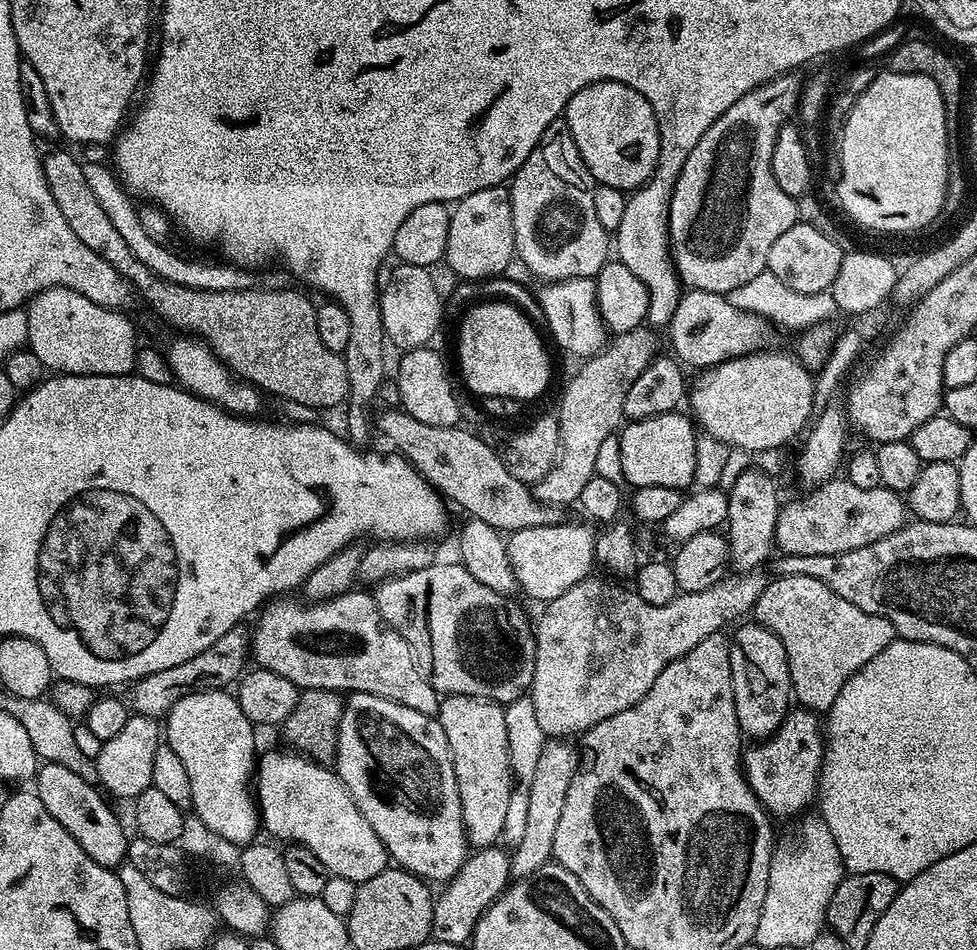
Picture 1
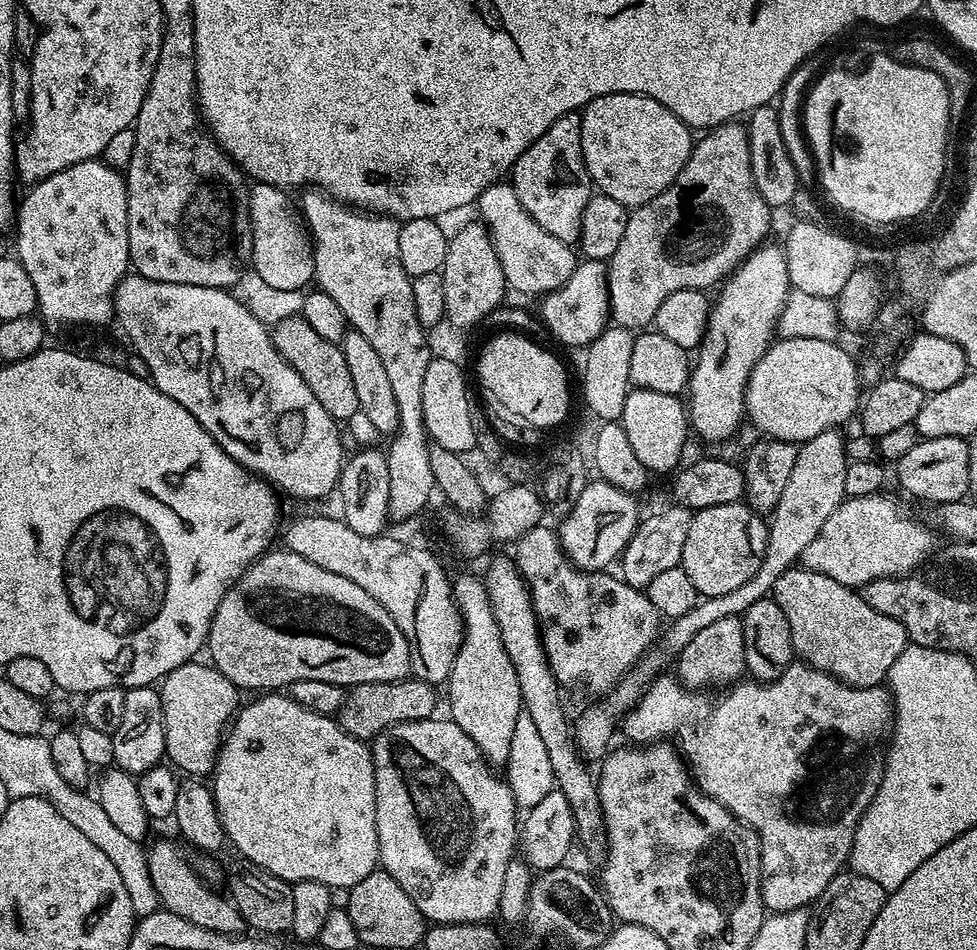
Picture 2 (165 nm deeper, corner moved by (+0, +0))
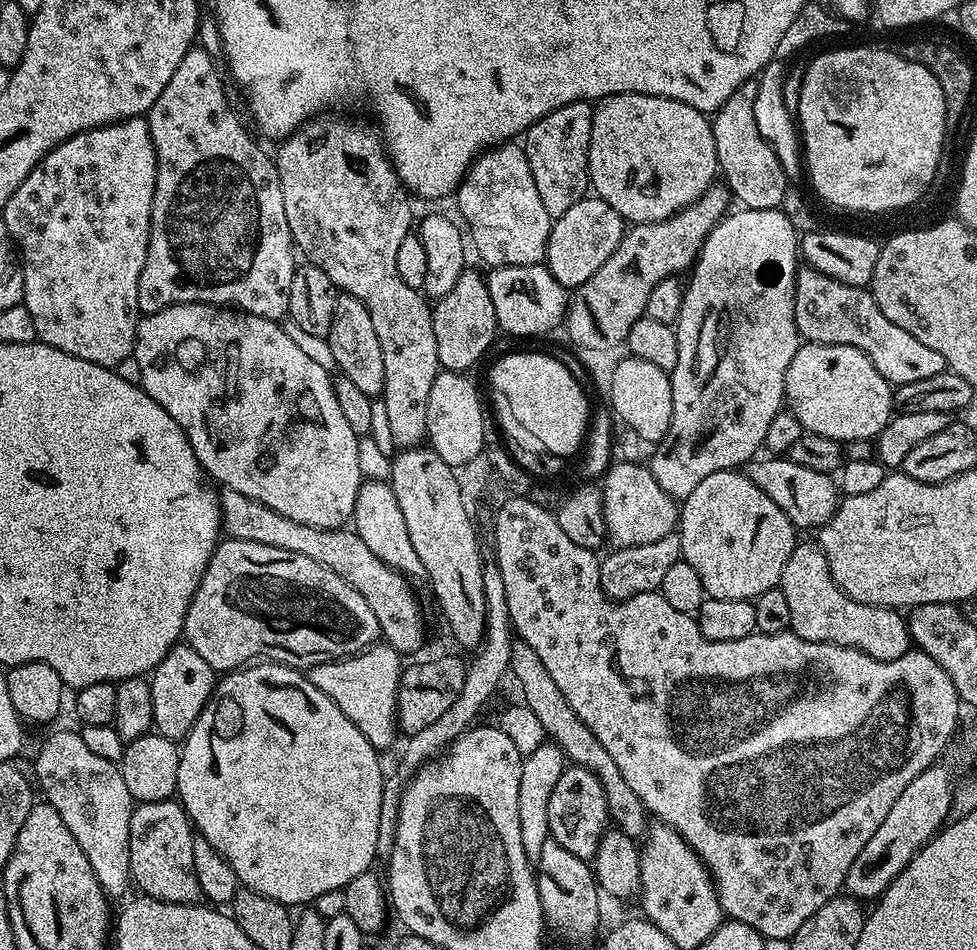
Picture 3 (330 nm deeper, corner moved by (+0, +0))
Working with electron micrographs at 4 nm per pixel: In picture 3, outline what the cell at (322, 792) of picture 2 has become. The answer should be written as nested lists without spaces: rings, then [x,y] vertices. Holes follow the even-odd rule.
[[[256,662],[251,666],[245,666],[235,669],[227,674],[219,677],[218,683],[212,690],[212,699],[209,700],[206,707],[202,710],[202,714],[198,714],[198,718],[194,722],[194,726],[188,732],[188,737],[182,741],[180,748],[180,761],[178,762],[178,786],[176,787],[176,796],[178,803],[184,807],[184,812],[192,822],[192,827],[199,835],[206,838],[206,842],[210,842],[210,846],[214,846],[214,850],[218,850],[218,854],[222,854],[222,858],[226,858],[226,862],[230,862],[230,870],[234,870],[237,881],[247,891],[257,892],[266,898],[274,898],[279,904],[289,906],[311,905],[318,898],[318,894],[326,894],[326,890],[338,890],[344,888],[354,878],[358,878],[358,874],[369,871],[373,867],[372,860],[377,859],[375,846],[378,843],[378,818],[381,813],[382,790],[385,782],[386,772],[380,769],[380,760],[378,757],[378,749],[370,746],[370,742],[366,738],[366,734],[362,734],[362,730],[358,730],[358,726],[354,726],[354,722],[350,722],[350,718],[346,718],[346,714],[342,714],[342,710],[338,710],[338,706],[334,706],[334,702],[330,702],[330,698],[326,698],[326,694],[322,694],[322,690],[318,690],[318,686],[314,686],[314,682],[308,680],[307,675],[299,668],[291,668],[285,664],[274,664],[271,662]]]

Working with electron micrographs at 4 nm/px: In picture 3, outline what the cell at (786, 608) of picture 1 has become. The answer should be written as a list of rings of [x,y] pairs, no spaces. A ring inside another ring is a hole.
[[[797,543],[782,570],[778,587],[782,594],[786,594],[786,602],[790,606],[790,630],[798,634],[798,638],[806,638],[806,642],[850,646],[879,660],[902,658],[902,654],[910,651],[907,619],[895,608],[854,602],[854,598],[850,598],[834,582],[826,554],[819,543]]]

